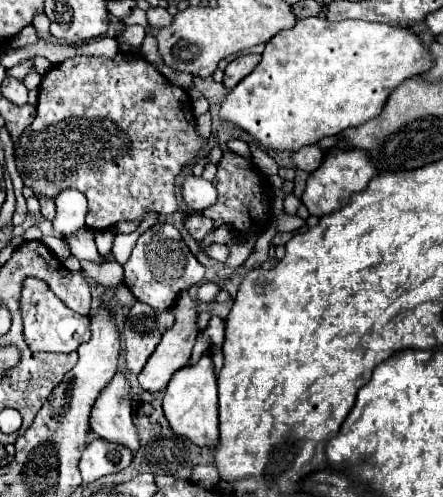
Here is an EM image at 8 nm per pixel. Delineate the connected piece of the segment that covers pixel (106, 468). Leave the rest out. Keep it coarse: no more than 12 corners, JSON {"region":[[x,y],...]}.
{"region":[[95,439],[81,455],[83,481],[123,471],[127,447]]}

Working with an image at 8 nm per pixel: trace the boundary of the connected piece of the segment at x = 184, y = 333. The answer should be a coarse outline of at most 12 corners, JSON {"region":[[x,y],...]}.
{"region":[[181,293],[175,325],[139,373],[143,389],[165,391],[199,335],[197,301]]}

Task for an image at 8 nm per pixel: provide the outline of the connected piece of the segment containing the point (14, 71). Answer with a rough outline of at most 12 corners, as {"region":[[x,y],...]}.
{"region":[[33,59],[7,69],[7,75],[23,81],[33,71]]}

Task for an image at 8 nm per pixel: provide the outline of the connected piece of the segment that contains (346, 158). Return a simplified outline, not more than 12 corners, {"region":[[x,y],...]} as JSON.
{"region":[[329,149],[301,203],[323,217],[367,189],[375,163],[357,149]]}

